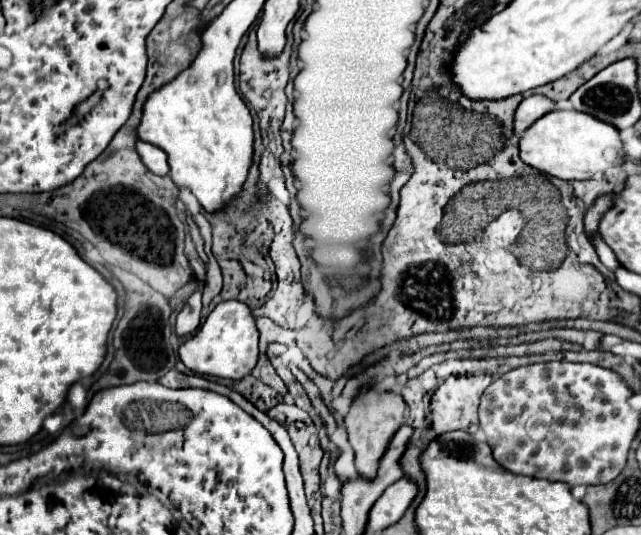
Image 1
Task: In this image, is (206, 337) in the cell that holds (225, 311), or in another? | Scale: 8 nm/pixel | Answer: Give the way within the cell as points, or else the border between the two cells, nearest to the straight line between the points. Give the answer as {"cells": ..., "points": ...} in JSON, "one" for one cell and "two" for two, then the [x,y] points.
{"cells":"one","points":[[210,325]]}

